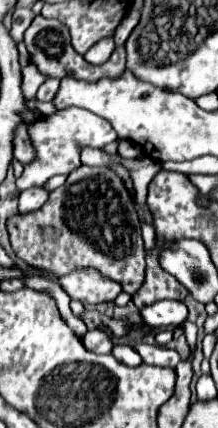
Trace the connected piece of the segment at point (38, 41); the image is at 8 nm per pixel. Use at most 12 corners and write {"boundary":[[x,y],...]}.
{"boundary":[[35,16],[25,32],[31,64],[47,78],[119,78],[125,48],[89,64],[59,20]]}

